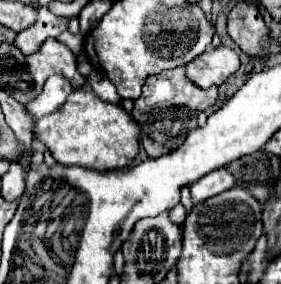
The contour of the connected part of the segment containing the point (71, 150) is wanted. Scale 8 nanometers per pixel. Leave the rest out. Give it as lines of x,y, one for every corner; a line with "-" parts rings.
75,89
61,109
37,119
33,127
35,139
41,141
61,165
113,171
127,167
139,153
139,127
135,121
129,119
121,105
107,103
93,91

